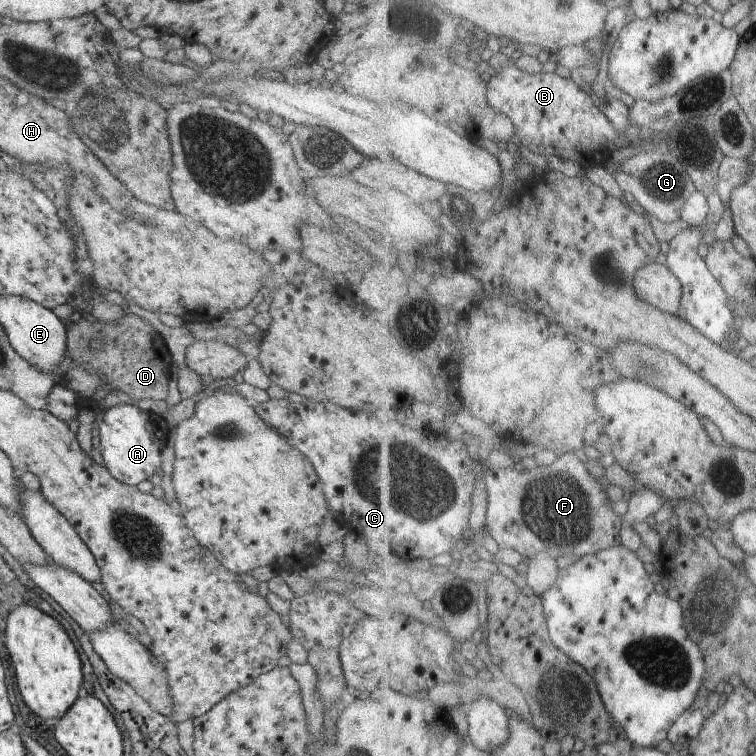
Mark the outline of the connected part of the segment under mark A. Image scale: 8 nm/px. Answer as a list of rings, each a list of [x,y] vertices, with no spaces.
[[[120,404],[106,410],[102,420],[98,417],[96,422],[105,467],[116,480],[126,485],[138,485],[161,468],[161,451],[168,436],[159,429],[154,414],[143,412],[136,405]]]

